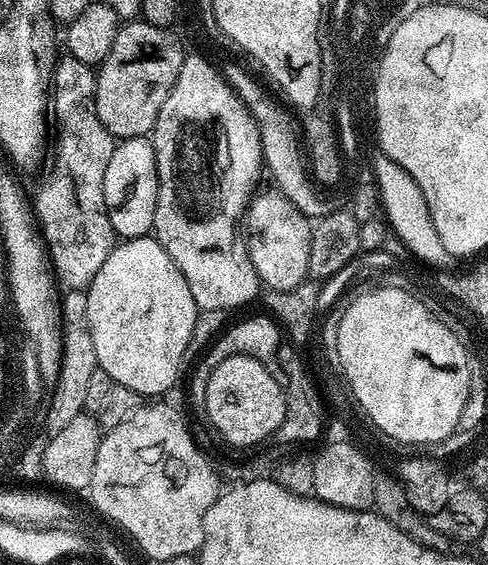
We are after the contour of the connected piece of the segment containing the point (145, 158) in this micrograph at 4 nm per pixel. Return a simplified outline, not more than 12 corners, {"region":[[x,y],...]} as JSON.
{"region":[[151,139],[117,143],[106,214],[121,241],[152,232],[158,172]]}

